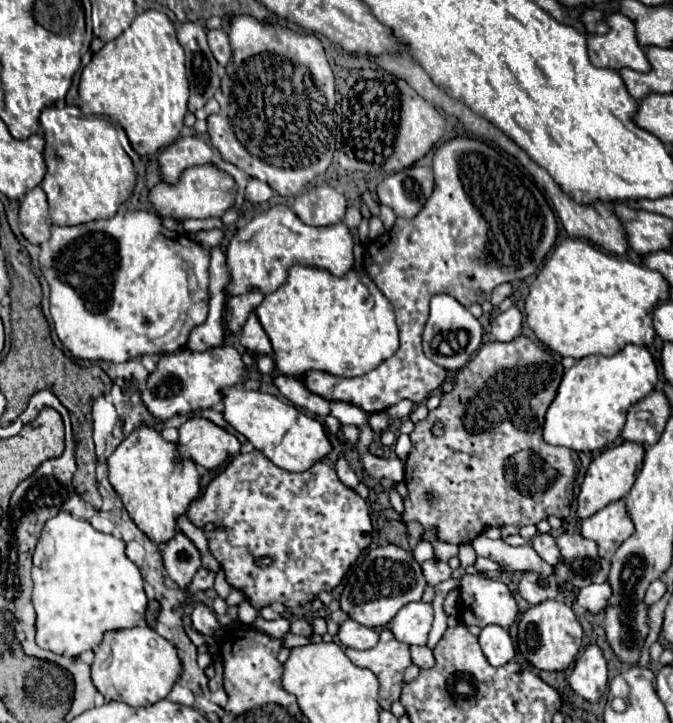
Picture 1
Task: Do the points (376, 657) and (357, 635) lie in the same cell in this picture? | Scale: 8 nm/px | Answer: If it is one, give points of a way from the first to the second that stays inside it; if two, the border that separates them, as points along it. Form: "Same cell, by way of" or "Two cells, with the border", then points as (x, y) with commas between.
Two cells, with the border (344, 649), (354, 648), (355, 650), (370, 650), (371, 648), (374, 648), (379, 643), (380, 640), (379, 630)

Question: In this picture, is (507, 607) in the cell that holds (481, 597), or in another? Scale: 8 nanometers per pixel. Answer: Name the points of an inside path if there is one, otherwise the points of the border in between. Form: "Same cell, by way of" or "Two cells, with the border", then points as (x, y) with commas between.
Same cell, by way of (494, 599)

